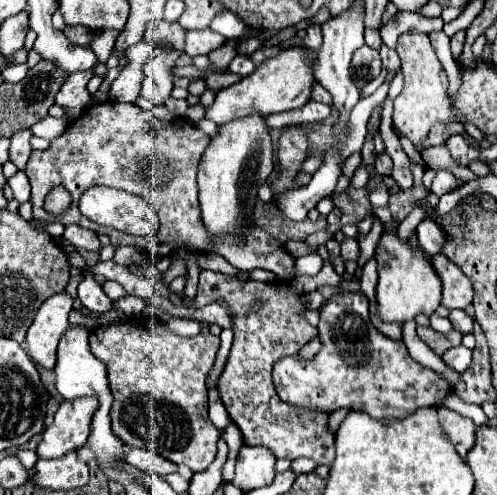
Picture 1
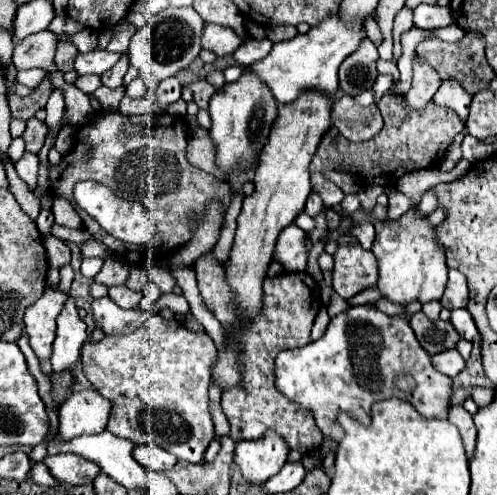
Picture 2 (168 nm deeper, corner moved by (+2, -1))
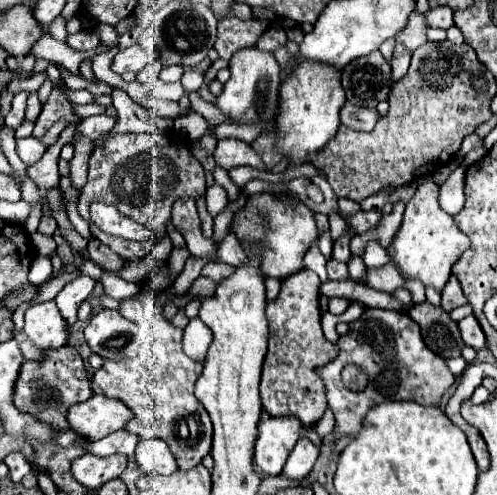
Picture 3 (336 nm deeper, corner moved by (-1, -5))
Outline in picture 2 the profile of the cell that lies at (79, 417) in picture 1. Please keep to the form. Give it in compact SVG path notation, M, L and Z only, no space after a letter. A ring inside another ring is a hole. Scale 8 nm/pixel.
M96 390L74 392L60 406L58 436L72 440L84 434L98 434L106 428L110 416L110 402Z

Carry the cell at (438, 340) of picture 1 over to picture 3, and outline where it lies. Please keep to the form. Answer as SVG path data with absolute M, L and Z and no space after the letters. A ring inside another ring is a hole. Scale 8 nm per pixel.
M429 302L413 304L407 314L421 326L421 336L425 344L443 358L461 356L461 348L465 346L457 324L449 318L443 308L431 306Z

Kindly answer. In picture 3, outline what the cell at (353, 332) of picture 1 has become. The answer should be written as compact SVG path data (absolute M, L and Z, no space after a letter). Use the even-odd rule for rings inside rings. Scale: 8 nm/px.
M367 308L363 316L349 326L349 334L341 336L337 344L339 356L319 370L327 388L329 408L335 414L335 432L339 438L345 434L357 436L365 414L373 406L389 400L413 400L423 406L439 406L441 396L451 388L455 376L445 360L425 346L417 322L397 310ZM347 364L357 364L369 374L369 386L363 392L351 392L339 382L339 374Z

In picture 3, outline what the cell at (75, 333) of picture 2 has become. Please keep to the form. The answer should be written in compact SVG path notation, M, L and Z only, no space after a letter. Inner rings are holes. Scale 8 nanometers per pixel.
M79 276L75 280L71 280L55 298L63 318L67 318L67 324L73 326L77 320L77 310L79 304L93 292L95 280L91 276Z

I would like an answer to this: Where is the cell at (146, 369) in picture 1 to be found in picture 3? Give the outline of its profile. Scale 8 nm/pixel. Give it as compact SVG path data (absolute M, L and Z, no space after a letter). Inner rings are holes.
M165 322L163 334L147 346L147 354L139 354L133 360L107 360L103 368L93 374L93 384L97 384L105 396L117 398L133 410L133 420L127 422L125 430L139 434L141 440L153 436L165 440L177 458L177 466L191 470L209 454L213 428L207 410L193 394L203 364L183 354L181 336L183 330Z

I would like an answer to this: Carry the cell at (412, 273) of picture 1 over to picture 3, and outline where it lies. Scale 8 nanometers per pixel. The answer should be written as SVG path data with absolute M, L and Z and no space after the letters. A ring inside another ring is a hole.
M425 180L417 186L415 196L407 202L403 224L391 242L391 254L397 268L405 276L419 278L425 286L443 290L445 282L451 276L451 266L469 248L469 242L471 242L469 236L457 228L453 216L441 210L439 186L433 180Z

